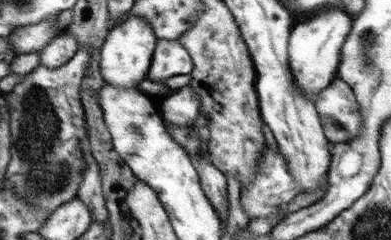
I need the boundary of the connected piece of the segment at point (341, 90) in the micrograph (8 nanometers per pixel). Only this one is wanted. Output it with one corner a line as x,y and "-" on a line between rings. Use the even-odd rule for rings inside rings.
341,78
334,80
322,89
314,100
323,134
333,144
349,143
359,139
361,114
353,90

